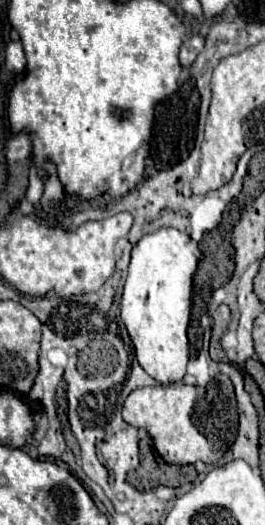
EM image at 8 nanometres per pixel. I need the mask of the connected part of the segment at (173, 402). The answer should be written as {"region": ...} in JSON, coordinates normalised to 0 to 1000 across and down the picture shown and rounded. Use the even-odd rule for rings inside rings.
{"region":[[[815,714],[777,737],[740,733],[581,733],[498,745],[468,768],[468,802],[536,813],[581,840],[589,859],[619,878],[657,886],[702,882],[815,882],[883,844],[898,829],[898,787],[883,733],[868,718]]]}

